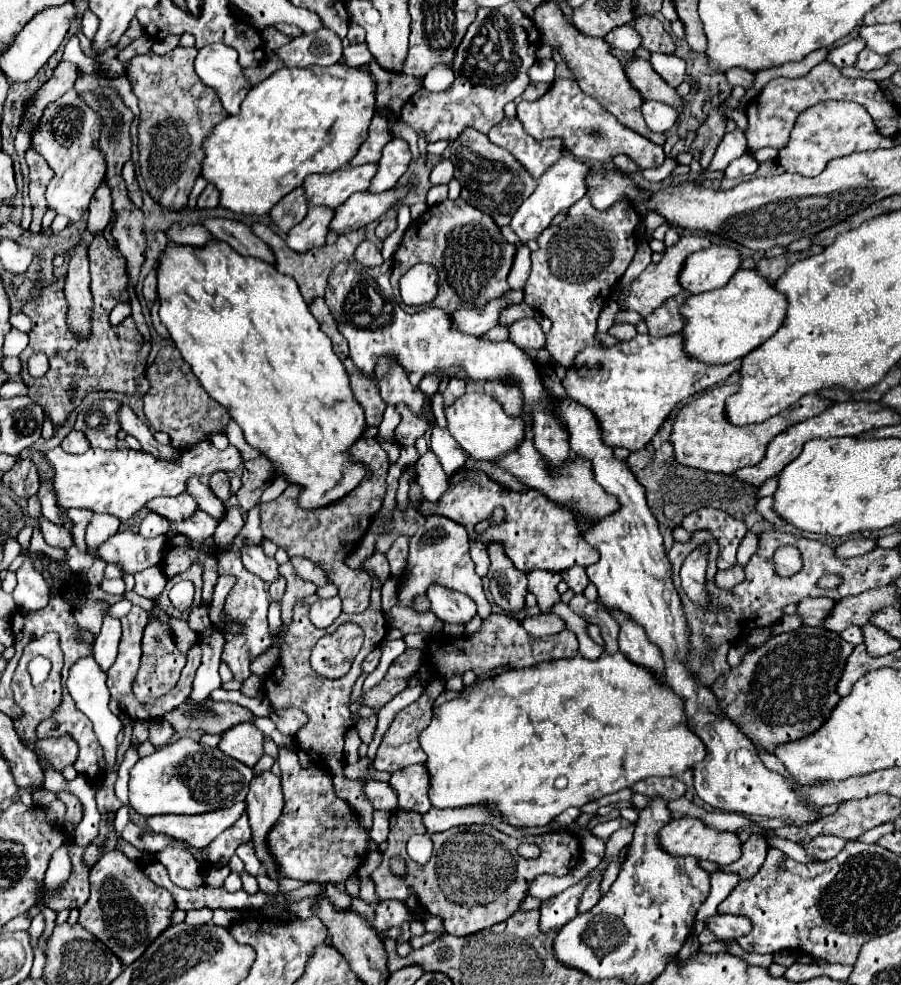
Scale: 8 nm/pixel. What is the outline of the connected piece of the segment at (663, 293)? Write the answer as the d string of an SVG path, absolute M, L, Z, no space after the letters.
M690 233L690 235L682 235L680 241L666 249L666 253L662 255L662 259L658 263L650 263L630 285L630 291L628 295L624 297L624 309L626 311L636 311L640 313L642 317L650 315L654 309L658 309L666 299L678 295L682 291L680 283L678 283L678 275L680 275L680 269L684 265L684 259L694 253L694 251L700 251L704 247L710 247L710 241L704 237L704 235L696 235L696 233Z

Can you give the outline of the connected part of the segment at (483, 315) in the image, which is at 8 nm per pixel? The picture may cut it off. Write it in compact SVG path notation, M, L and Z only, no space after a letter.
M508 291L506 295L490 301L482 309L460 309L460 311L452 313L452 321L456 321L456 329L460 329L460 333L484 335L488 329L498 325L500 311L506 307L506 303L514 305L514 303L522 303L522 301L524 301L522 291Z

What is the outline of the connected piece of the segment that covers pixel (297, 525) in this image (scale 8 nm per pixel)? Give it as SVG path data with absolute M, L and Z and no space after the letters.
M364 437L360 439L352 451L356 459L360 459L372 475L360 483L356 491L352 491L348 497L340 499L336 505L304 511L298 507L296 499L300 495L300 487L288 485L288 489L270 503L260 503L260 519L262 519L262 531L264 537L270 539L274 545L286 549L290 557L306 557L314 563L320 563L322 571L330 577L330 583L338 587L338 595L342 599L342 611L344 613L364 613L370 605L370 589L372 581L366 571L352 571L344 565L344 557L362 543L374 513L382 507L384 495L386 495L386 475L388 475L388 455L380 447L376 439Z

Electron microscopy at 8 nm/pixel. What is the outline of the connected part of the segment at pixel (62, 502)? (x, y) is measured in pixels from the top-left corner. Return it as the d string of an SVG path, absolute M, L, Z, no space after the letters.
M204 441L194 445L188 451L180 451L178 461L156 459L150 453L134 451L134 449L88 449L84 455L70 455L56 447L44 453L44 459L52 465L52 491L56 497L56 505L60 509L90 509L92 513L110 513L118 519L130 519L136 511L140 511L150 499L160 495L178 495L186 491L186 481L190 475L212 475L216 471L234 471L242 465L240 453L236 447L228 447L218 451L212 443Z

